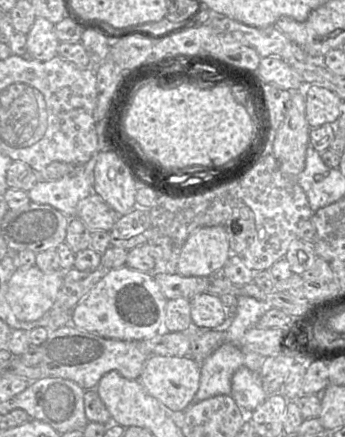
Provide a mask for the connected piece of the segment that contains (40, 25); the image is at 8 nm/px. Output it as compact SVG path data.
M39 18L27 33L27 52L34 60L49 61L57 56L60 41L55 33L55 24Z

